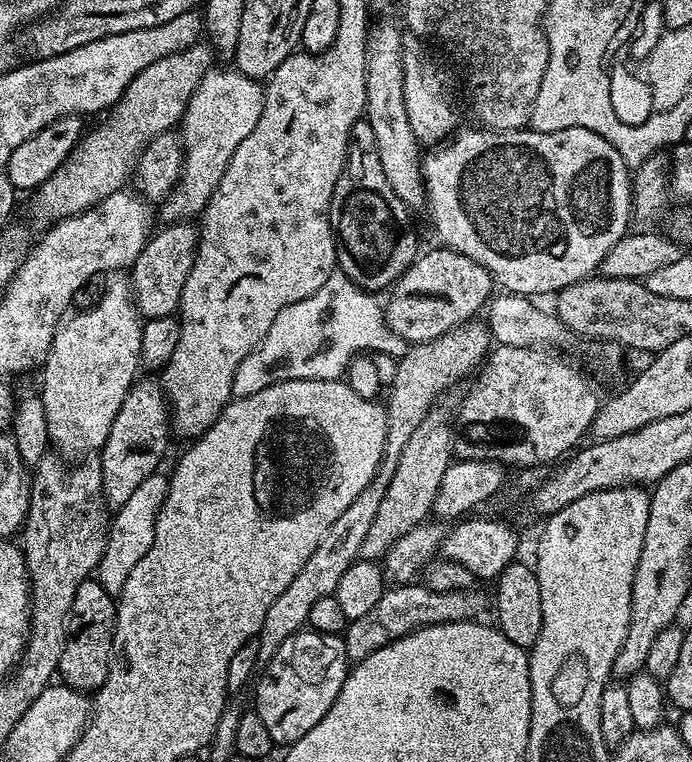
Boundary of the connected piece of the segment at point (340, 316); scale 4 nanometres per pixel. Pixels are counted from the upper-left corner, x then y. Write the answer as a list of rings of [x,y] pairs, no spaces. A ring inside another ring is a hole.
[[[333,274],[302,302],[286,306],[274,318],[266,338],[238,366],[232,383],[232,395],[249,396],[274,386],[274,382],[287,380],[338,380],[347,373],[348,363],[357,354],[383,354],[405,356],[409,343],[403,336],[396,336],[384,320],[381,301],[366,292],[350,278]]]

